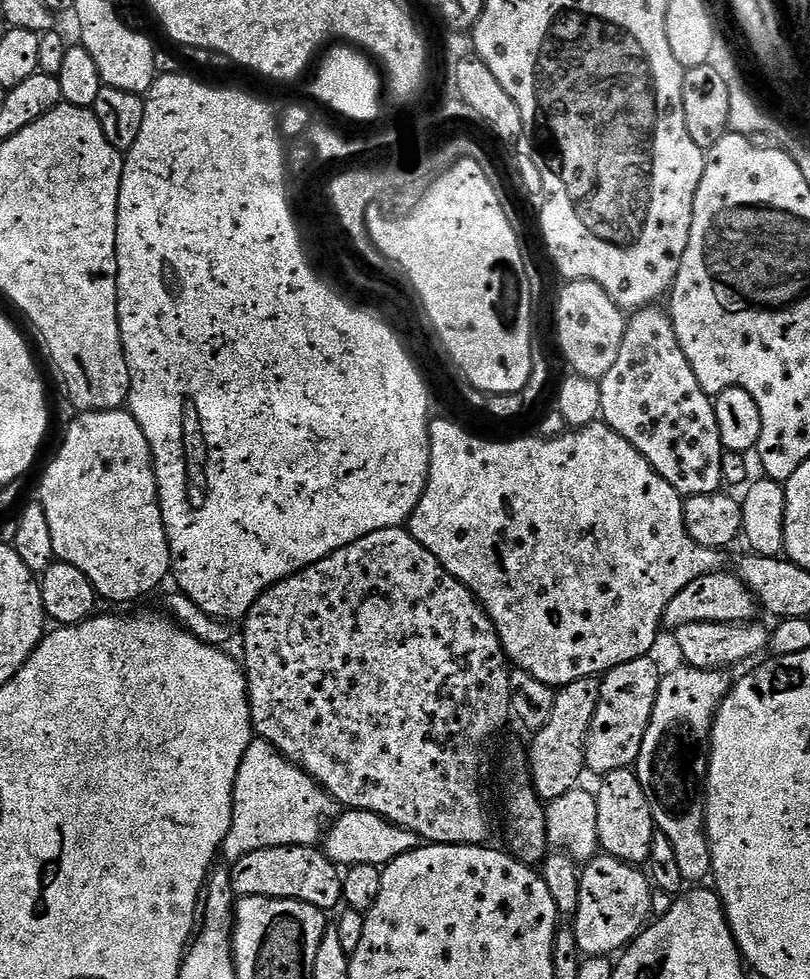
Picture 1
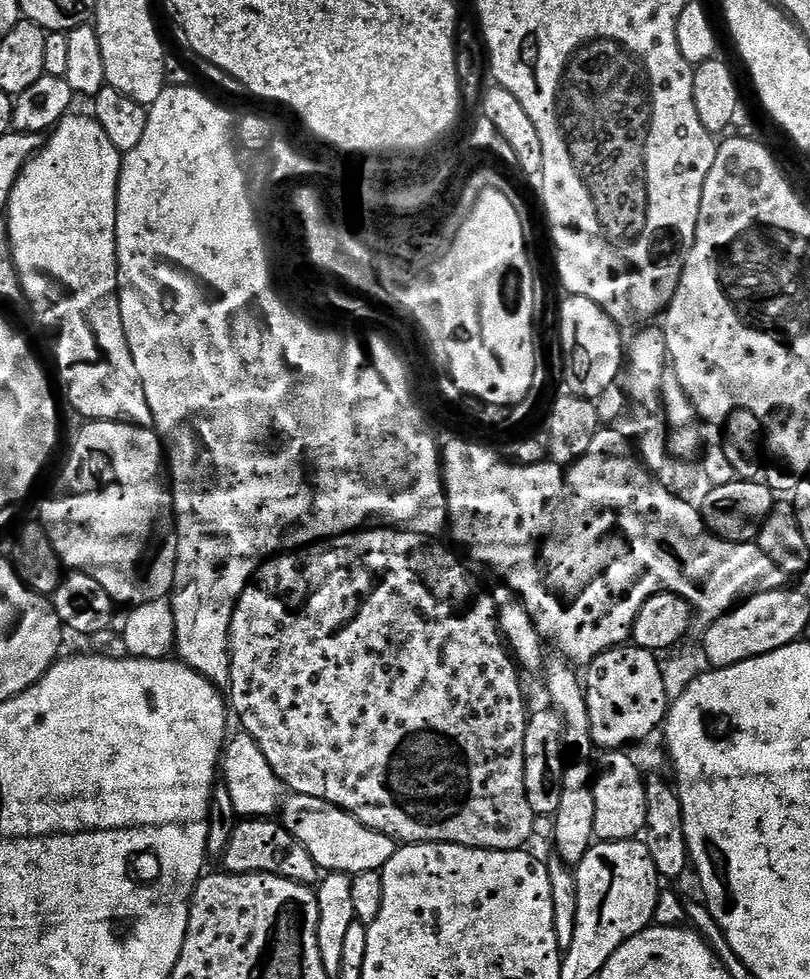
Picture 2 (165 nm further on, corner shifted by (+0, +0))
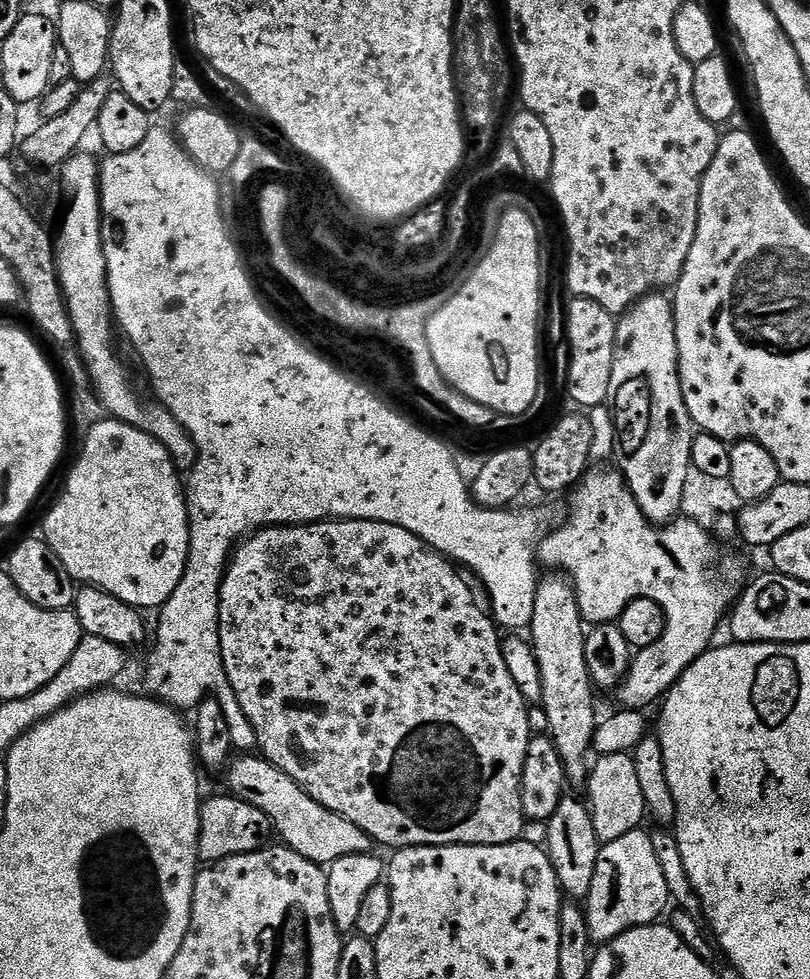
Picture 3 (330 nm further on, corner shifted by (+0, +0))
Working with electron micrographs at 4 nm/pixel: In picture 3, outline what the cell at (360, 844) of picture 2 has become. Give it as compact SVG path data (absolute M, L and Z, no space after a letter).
M244 754L233 759L226 769L226 775L227 791L239 800L249 800L254 806L258 806L258 810L262 810L262 814L270 818L278 836L284 839L281 841L298 854L302 854L302 858L327 866L350 854L366 854L373 851L374 841L365 832L358 830L354 822L314 802L314 798L310 798L310 794L306 794L306 790L302 790L302 786L294 782L294 778L290 778L259 755Z

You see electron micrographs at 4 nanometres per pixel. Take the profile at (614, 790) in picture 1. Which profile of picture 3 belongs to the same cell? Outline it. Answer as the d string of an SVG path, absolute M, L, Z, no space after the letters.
M626 752L610 754L600 756L596 761L591 765L586 781L586 803L592 814L594 834L598 834L601 845L606 845L639 829L645 823L646 813L642 785L638 783L638 774L634 771L631 755Z

